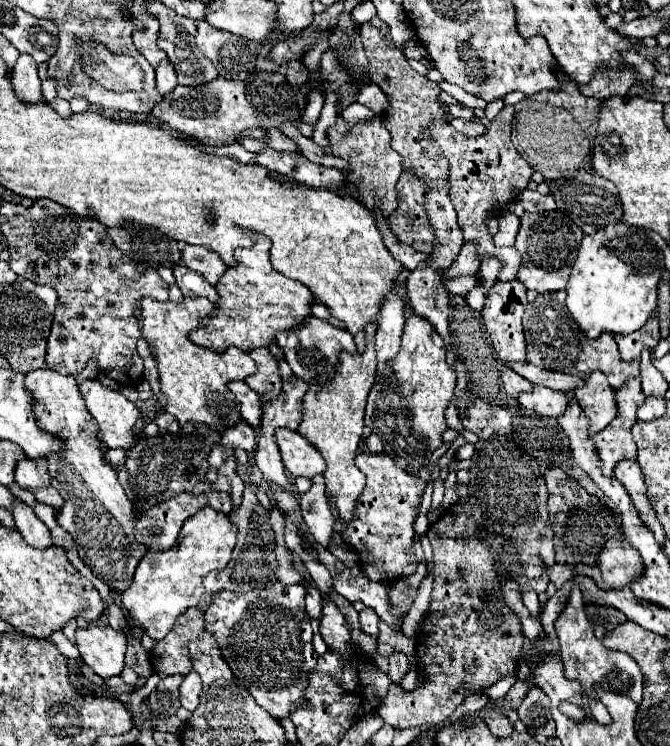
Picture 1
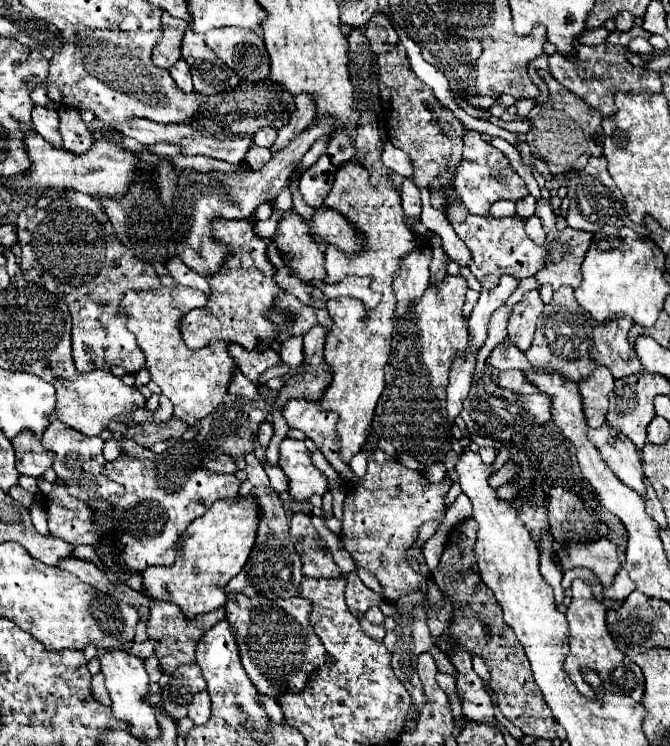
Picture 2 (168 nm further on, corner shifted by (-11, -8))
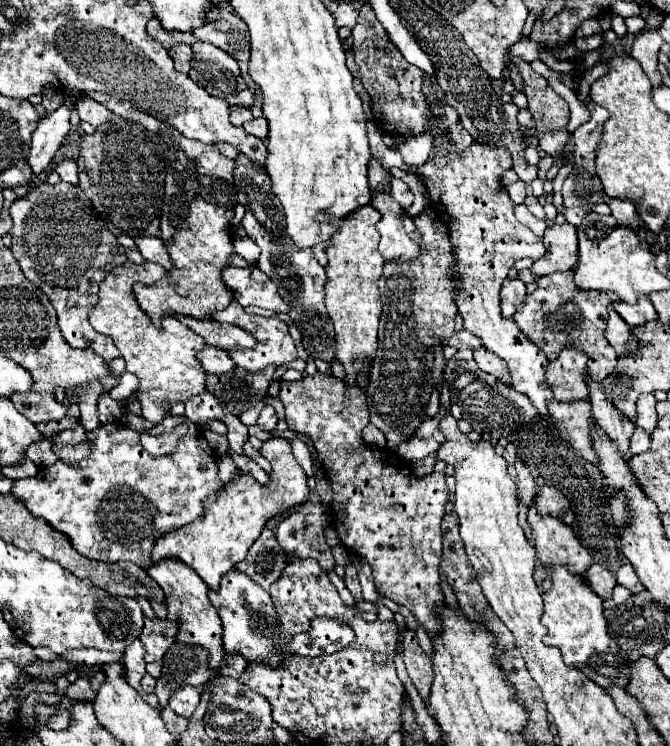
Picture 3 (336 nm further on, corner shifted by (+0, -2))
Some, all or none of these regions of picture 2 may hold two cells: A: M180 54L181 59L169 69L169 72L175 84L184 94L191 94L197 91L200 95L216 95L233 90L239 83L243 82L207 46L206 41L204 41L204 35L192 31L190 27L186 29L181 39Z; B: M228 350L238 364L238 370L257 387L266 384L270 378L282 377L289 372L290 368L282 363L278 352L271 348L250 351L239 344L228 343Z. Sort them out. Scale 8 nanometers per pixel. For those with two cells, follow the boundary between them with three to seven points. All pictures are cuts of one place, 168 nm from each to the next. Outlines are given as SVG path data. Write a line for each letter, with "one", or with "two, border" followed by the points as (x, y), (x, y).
A: two, border (181, 59), (189, 68), (194, 90)
B: two, border (281, 363), (279, 362), (269, 367), (262, 374), (259, 379), (262, 384)

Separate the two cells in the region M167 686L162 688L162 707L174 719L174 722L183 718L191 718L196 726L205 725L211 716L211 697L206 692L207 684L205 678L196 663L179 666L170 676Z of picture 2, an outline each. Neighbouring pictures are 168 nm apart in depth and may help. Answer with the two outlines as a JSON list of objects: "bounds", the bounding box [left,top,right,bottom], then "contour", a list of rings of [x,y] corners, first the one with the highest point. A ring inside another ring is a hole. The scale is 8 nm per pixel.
[{"bounds":[162,663,207,722],"contour":[[[196,663],[189,665],[179,666],[170,676],[167,686],[162,688],[162,707],[169,713],[174,719],[174,722],[182,720],[188,717],[188,706],[191,704],[193,698],[198,692],[206,691],[207,684],[205,678]]]},{"bounds":[188,691,211,726],"contour":[[[206,691],[198,692],[188,706],[188,718],[193,720],[196,726],[205,725],[211,716],[211,697]]]}]

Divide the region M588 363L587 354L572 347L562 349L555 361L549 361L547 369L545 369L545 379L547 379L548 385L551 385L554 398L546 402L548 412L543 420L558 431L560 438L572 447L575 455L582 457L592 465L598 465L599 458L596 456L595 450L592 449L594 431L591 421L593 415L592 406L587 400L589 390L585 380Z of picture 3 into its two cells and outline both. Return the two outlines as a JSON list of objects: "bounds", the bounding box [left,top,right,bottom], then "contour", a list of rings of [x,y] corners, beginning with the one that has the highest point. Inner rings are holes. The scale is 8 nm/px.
[{"bounds":[545,347,589,402],"contour":[[[572,347],[562,349],[555,361],[549,361],[545,379],[551,385],[555,400],[571,402],[588,399],[589,390],[585,380],[588,363],[587,354]]]},{"bounds":[544,398,599,465],"contour":[[[551,398],[546,402],[548,412],[544,422],[558,431],[560,438],[567,442],[575,451],[575,455],[582,457],[592,465],[598,465],[599,458],[592,449],[591,427],[593,420],[592,406],[588,400],[560,402]]]}]

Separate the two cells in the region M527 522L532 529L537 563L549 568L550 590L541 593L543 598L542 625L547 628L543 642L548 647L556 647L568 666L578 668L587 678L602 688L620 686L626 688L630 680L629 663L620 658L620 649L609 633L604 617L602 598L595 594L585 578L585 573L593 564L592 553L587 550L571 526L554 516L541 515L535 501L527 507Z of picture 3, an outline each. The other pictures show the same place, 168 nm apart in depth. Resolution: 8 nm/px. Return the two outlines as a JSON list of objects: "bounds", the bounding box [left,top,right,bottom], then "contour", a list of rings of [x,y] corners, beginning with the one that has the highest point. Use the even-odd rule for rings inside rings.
[{"bounds":[527,501,593,575],"contour":[[[531,501],[530,507],[527,507],[527,522],[532,529],[534,549],[536,551],[537,563],[551,567],[566,567],[569,572],[576,575],[585,575],[588,568],[593,564],[592,553],[587,550],[571,526],[567,526],[564,521],[560,521],[554,516],[541,515],[535,501]]]},{"bounds":[541,566,631,689],"contour":[[[561,566],[549,568],[549,575],[552,586],[548,592],[541,593],[541,621],[547,628],[543,637],[544,644],[560,649],[565,664],[578,668],[598,686],[605,689],[610,686],[626,688],[631,674],[629,663],[620,658],[620,646],[609,633],[602,598],[592,590],[585,575],[572,574],[566,567]]]}]

